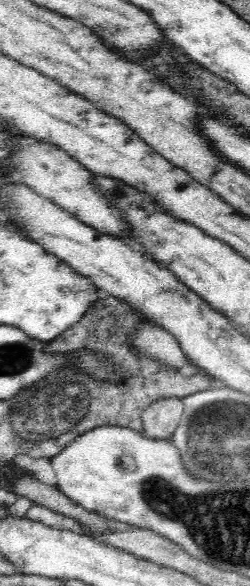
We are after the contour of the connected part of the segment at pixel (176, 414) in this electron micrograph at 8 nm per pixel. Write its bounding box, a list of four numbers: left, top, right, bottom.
[141,398,183,440]

